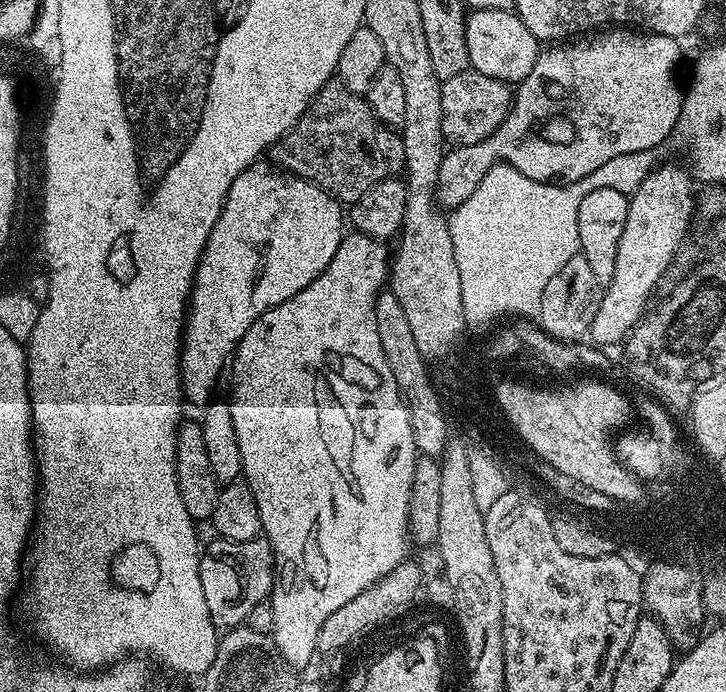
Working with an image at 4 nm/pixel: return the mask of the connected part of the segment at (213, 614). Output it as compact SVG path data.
M257 538L247 540L246 542L234 542L233 540L213 539L213 544L203 549L200 553L200 577L202 578L202 594L206 594L206 610L210 610L210 618L216 623L217 629L231 630L237 626L243 625L247 621L250 610L254 610L254 606L258 606L258 602L268 600L274 583L274 569L276 567L276 559L272 556L272 547L268 545L267 539Z

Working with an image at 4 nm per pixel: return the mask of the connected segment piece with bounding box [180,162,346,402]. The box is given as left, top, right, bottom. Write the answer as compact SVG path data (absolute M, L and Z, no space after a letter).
M257 162L251 164L245 172L238 174L238 178L234 178L234 182L228 191L228 196L224 200L222 214L210 234L208 244L204 248L204 253L200 259L200 264L196 267L196 276L192 279L192 295L188 301L188 315L184 322L184 339L180 350L182 387L185 397L188 398L201 396L201 401L204 402L213 399L214 393L212 391L215 390L216 383L220 380L220 375L223 372L225 375L226 369L229 367L236 351L236 346L246 334L246 330L250 330L250 326L254 326L256 319L262 314L266 314L266 310L286 302L286 298L294 298L294 294L298 294L298 290L306 290L306 286L310 286L310 282L314 282L314 278L321 276L326 270L326 266L330 266L330 258L334 258L338 246L343 242L346 235L346 212L342 207L341 201L335 200L329 192L322 190L318 185L309 182L309 180L303 180L300 176L293 176L292 173L285 172L283 168L275 163L264 163Z

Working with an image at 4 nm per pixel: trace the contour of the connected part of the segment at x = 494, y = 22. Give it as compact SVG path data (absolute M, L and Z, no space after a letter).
M472 10L467 13L467 18L466 50L471 71L493 76L509 86L519 85L526 74L534 70L534 62L542 51L541 41L526 30L524 23L512 10Z

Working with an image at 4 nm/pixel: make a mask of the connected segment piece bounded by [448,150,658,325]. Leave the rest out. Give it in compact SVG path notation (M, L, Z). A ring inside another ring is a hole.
M642 150L610 158L606 166L598 166L594 174L573 184L534 182L534 178L526 178L526 174L514 170L514 166L502 163L492 165L486 178L478 182L478 190L474 190L466 202L451 209L448 216L450 238L454 242L454 262L458 262L458 278L462 282L465 321L469 325L491 325L501 318L535 317L540 311L540 299L542 290L546 290L546 282L550 282L550 278L554 278L554 274L558 274L558 270L562 270L562 266L566 266L566 262L579 253L578 206L582 198L590 194L590 190L599 188L613 188L623 196L631 197L657 167L656 155L653 150Z

